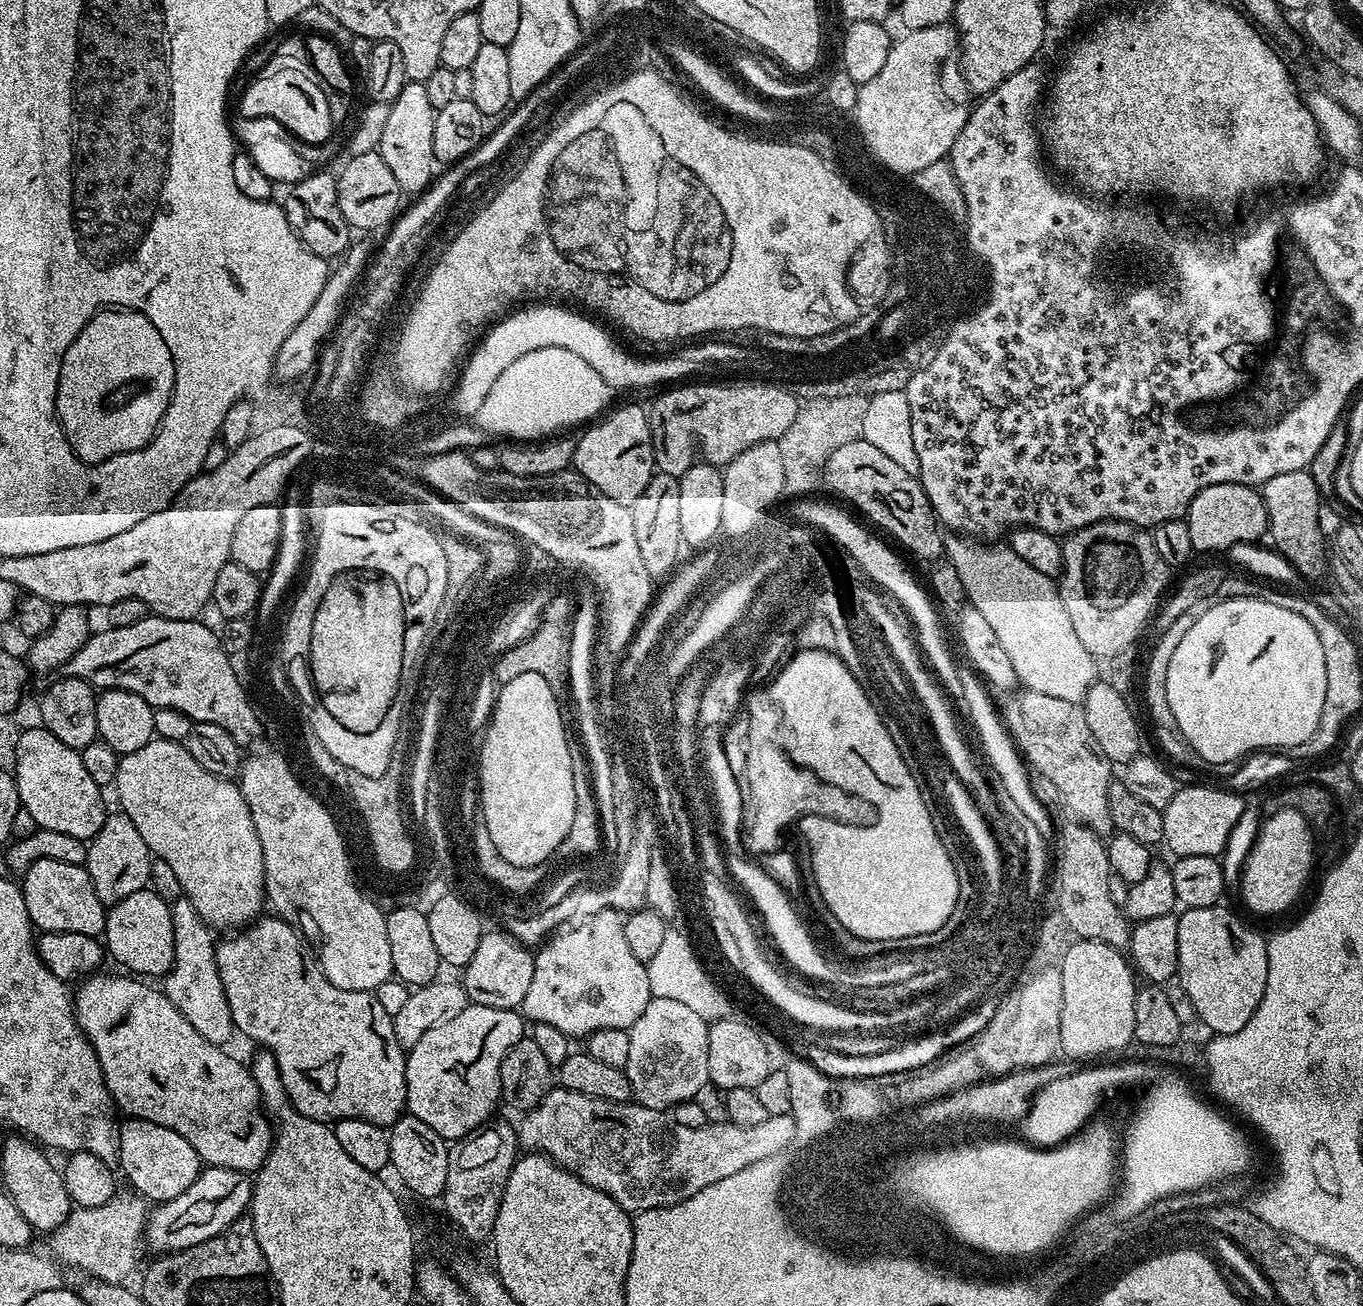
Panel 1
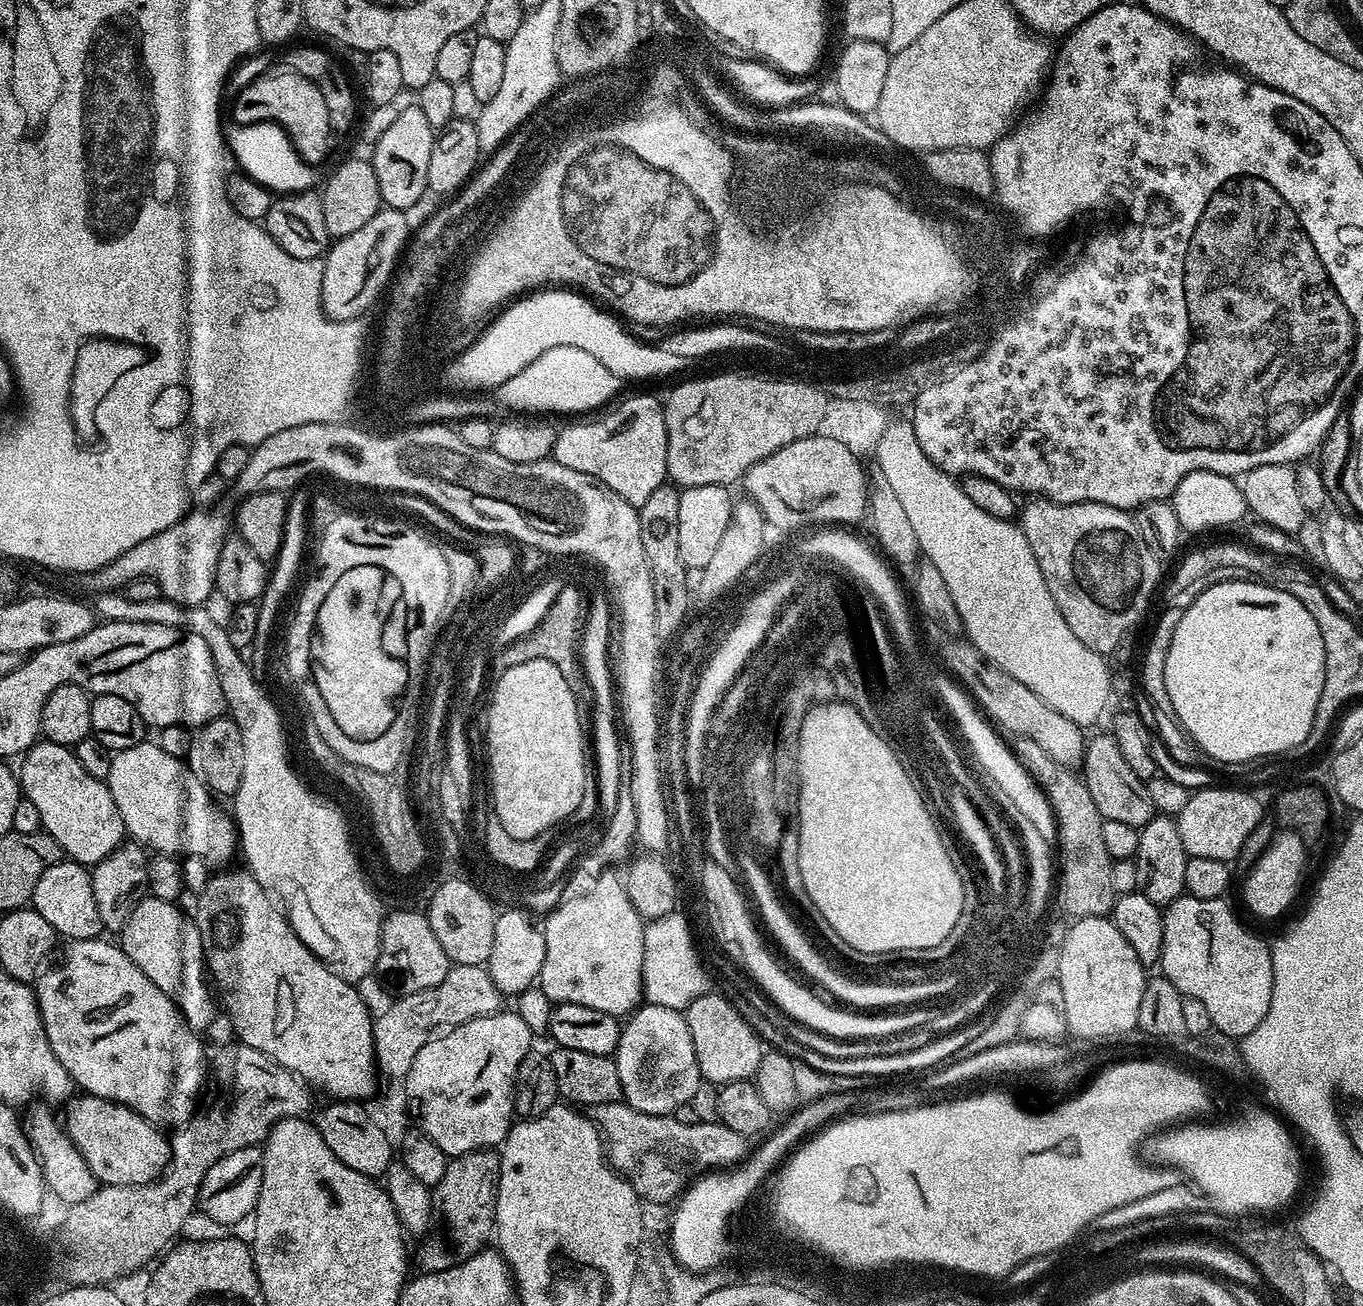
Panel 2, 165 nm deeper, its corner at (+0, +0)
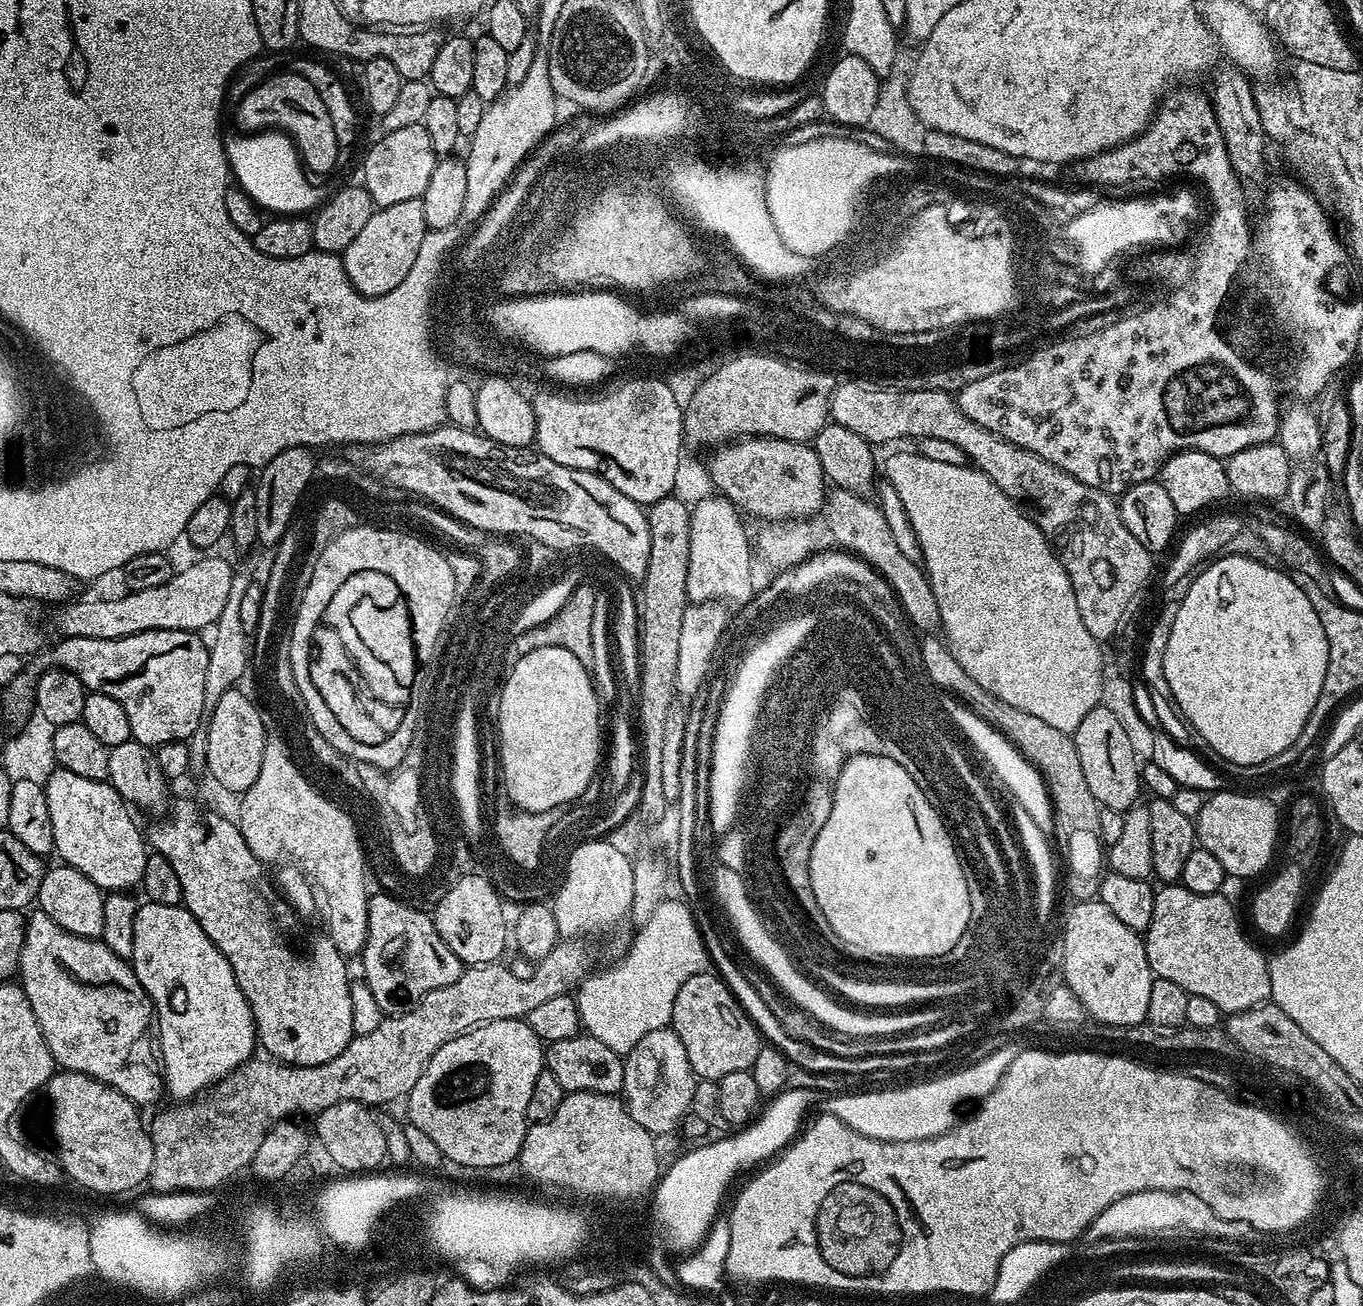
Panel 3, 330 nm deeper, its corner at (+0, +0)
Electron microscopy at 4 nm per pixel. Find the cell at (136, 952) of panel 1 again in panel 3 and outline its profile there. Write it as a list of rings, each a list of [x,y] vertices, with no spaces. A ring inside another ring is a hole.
[[[141,903],[134,918],[134,952],[130,963],[138,982],[142,982],[152,1000],[154,1028],[160,1031],[160,1056],[164,1059],[162,1079],[167,1095],[172,1095],[173,1101],[195,1100],[238,1066],[253,1059],[255,1052],[252,1051],[257,1051],[258,1041],[246,994],[242,994],[238,978],[234,978],[234,970],[230,970],[230,962],[226,962],[222,950],[210,942],[206,930],[202,930],[187,908],[180,904]]]

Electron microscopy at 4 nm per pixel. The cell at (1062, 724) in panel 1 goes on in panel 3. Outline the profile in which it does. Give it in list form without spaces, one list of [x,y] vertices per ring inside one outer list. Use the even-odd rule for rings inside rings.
[[[831,489],[825,499],[824,517],[831,536],[841,549],[859,556],[871,568],[875,568],[883,580],[891,587],[899,607],[905,617],[922,630],[940,628],[941,611],[937,598],[929,584],[927,573],[919,564],[911,562],[899,549],[880,508],[867,497],[846,489]]]

